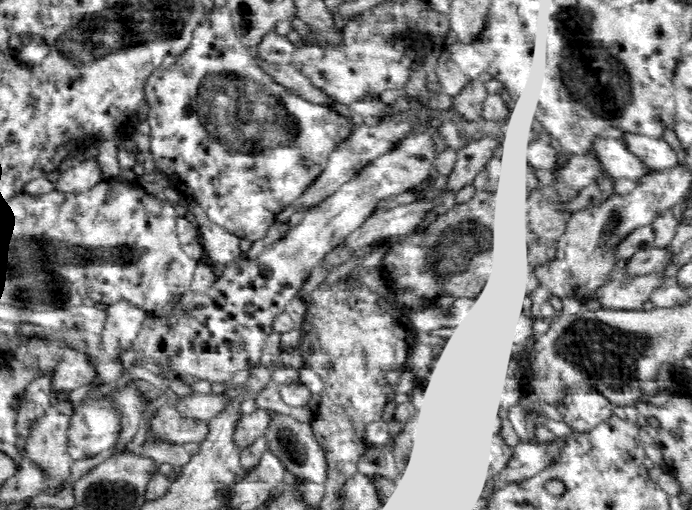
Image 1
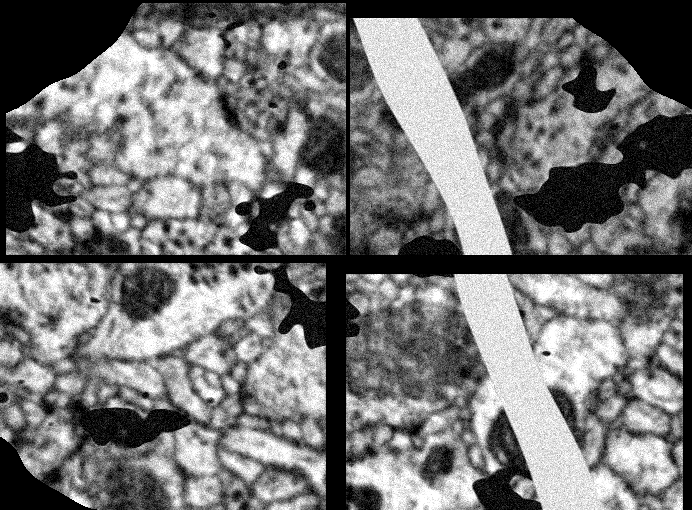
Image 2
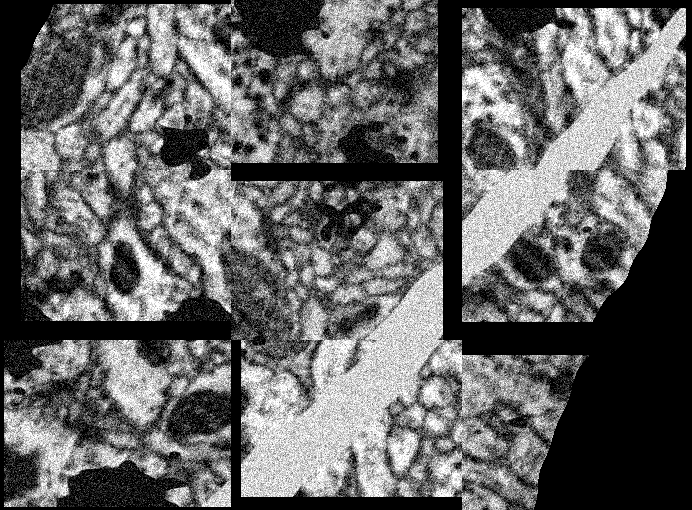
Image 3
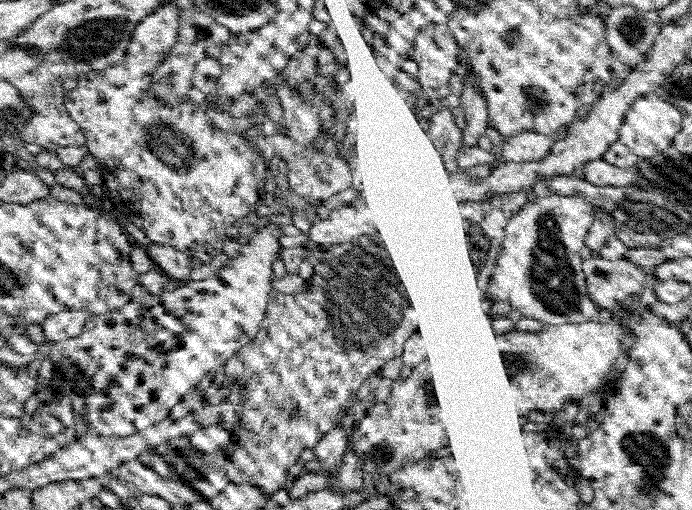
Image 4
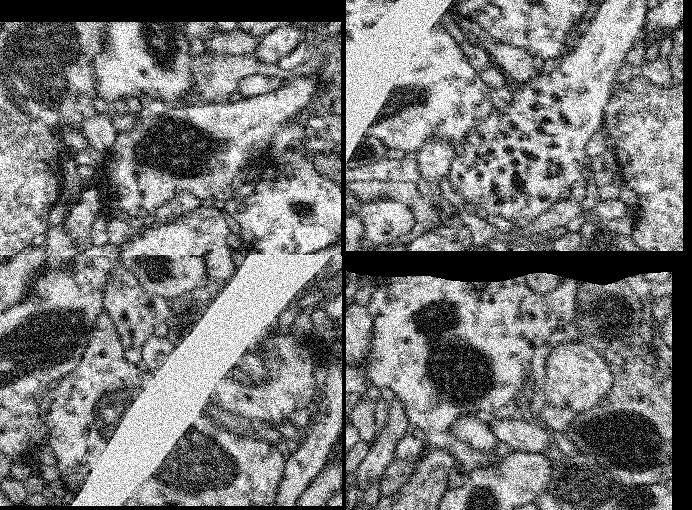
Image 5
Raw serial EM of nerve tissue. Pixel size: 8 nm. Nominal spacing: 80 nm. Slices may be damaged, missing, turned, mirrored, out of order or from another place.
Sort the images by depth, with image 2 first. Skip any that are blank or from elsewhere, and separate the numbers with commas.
2, 3, 4, 5, 1

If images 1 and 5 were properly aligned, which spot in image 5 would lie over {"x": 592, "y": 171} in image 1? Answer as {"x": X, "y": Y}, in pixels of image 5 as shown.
{"x": 452, "y": 456}

